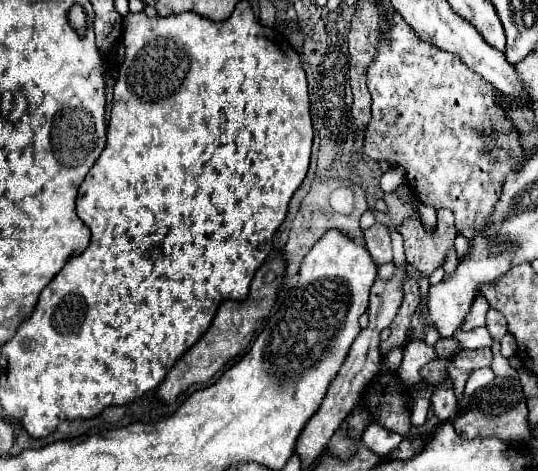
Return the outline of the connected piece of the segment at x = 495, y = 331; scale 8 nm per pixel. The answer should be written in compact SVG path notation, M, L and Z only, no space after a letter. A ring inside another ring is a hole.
M489 309L489 313L487 313L487 329L489 329L491 337L499 341L507 333L507 321L505 321L505 317L499 311Z

